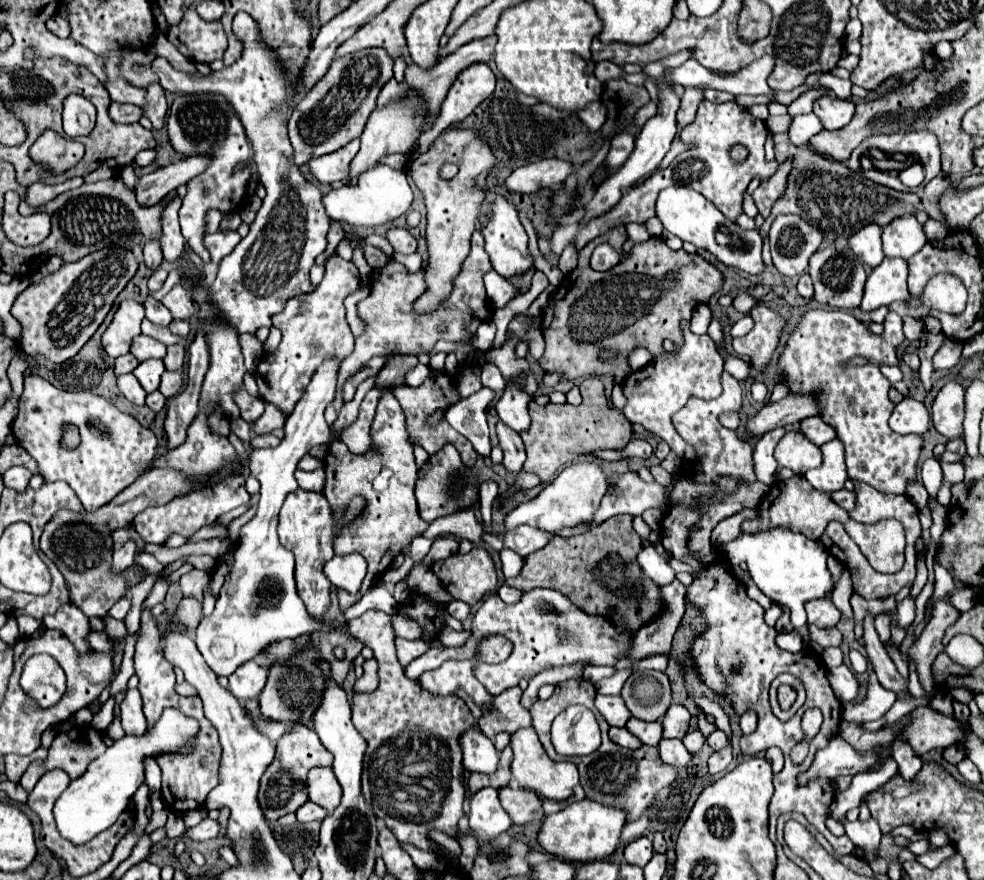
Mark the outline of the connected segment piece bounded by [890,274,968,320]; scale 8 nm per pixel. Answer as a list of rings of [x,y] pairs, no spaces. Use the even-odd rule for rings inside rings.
[[[936,274],[932,280],[928,280],[928,286],[924,286],[924,294],[920,298],[910,296],[904,302],[890,304],[890,310],[898,312],[900,316],[910,316],[916,320],[924,320],[930,316],[932,310],[948,312],[948,314],[960,314],[966,308],[966,288],[960,278],[952,274]]]

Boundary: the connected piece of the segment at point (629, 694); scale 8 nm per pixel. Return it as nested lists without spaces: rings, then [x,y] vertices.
[[[634,672],[624,688],[622,698],[630,714],[644,722],[658,722],[672,704],[670,682],[664,672]]]

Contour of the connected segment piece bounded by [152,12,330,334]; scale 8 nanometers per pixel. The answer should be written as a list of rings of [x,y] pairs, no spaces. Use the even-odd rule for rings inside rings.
[[[238,12],[232,28],[244,44],[242,58],[232,66],[202,76],[198,72],[190,74],[174,70],[166,58],[156,58],[152,62],[152,70],[158,74],[162,88],[168,92],[216,92],[226,96],[236,108],[252,142],[254,164],[266,188],[266,198],[248,236],[220,262],[220,270],[210,292],[214,306],[224,314],[228,324],[238,328],[240,334],[254,334],[260,326],[270,326],[270,318],[284,308],[286,300],[314,290],[310,282],[310,268],[316,256],[320,256],[328,246],[326,234],[330,218],[322,206],[322,190],[310,184],[292,160],[292,144],[286,132],[292,108],[286,104],[284,70],[276,54],[260,40],[256,22],[248,18],[246,12]]]

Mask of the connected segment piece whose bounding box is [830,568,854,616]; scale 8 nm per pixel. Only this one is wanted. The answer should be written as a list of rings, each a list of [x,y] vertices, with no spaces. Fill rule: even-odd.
[[[844,568],[842,570],[842,576],[840,576],[840,580],[834,584],[834,590],[832,590],[832,596],[830,596],[830,600],[834,602],[834,606],[836,608],[840,608],[840,612],[844,614],[844,616],[854,616],[852,614],[852,608],[850,608],[850,596],[852,596],[852,582],[850,582],[850,572]]]

